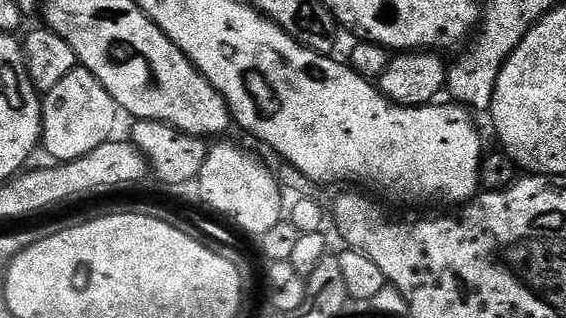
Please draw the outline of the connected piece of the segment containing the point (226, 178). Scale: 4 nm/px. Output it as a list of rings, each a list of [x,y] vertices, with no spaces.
[[[230,142],[211,145],[207,149],[204,168],[200,168],[196,179],[197,186],[198,194],[208,209],[231,218],[246,234],[260,236],[284,221],[282,190],[273,172],[256,155]]]

